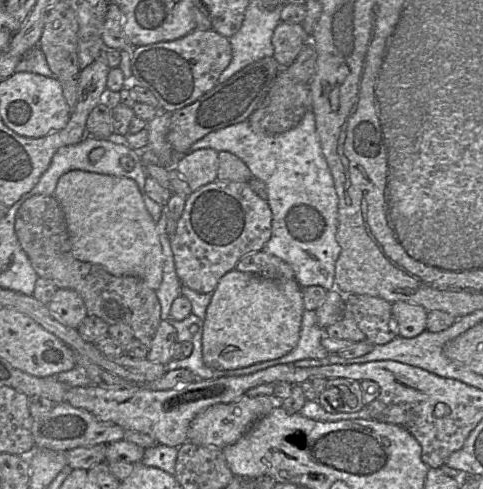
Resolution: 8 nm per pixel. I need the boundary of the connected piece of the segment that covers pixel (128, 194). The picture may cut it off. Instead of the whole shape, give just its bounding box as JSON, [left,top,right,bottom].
[54,170,164,291]

